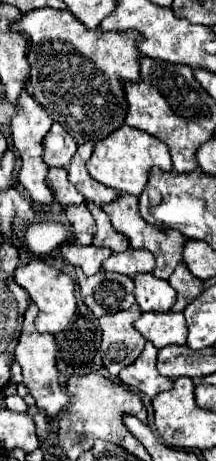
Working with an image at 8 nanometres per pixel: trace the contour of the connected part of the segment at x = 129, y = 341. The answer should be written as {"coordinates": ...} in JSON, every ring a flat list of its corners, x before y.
{"coordinates":[[132,305,116,315,106,315,100,319,102,329,102,361,112,377,120,373,126,365,134,363,142,353,146,339,134,329,134,321,140,315,140,307]]}

